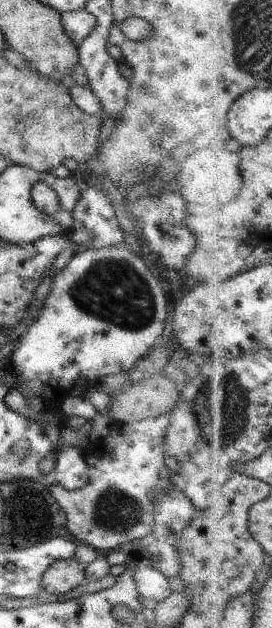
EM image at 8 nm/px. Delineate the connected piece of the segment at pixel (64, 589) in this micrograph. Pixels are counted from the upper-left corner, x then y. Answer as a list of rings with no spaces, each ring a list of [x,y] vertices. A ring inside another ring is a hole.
[[[76,557],[55,561],[43,573],[40,587],[47,595],[65,595],[86,582],[84,570]]]

